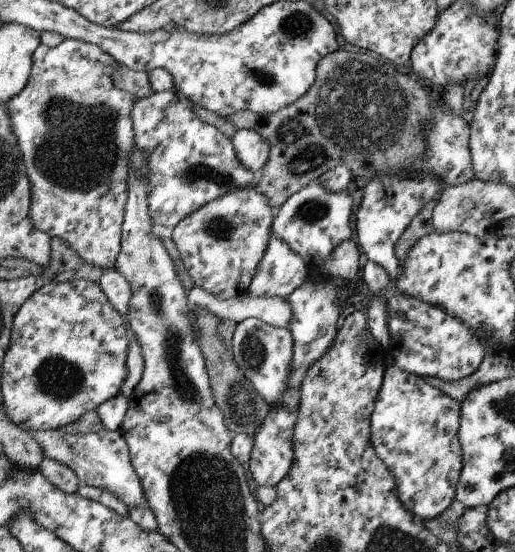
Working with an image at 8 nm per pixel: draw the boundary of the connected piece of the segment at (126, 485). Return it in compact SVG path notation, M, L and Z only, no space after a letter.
M59 430L34 431L37 441L44 447L46 457L67 463L79 475L81 485L90 485L114 493L128 509L150 509L145 501L141 477L133 469L127 439L121 432L63 433Z

